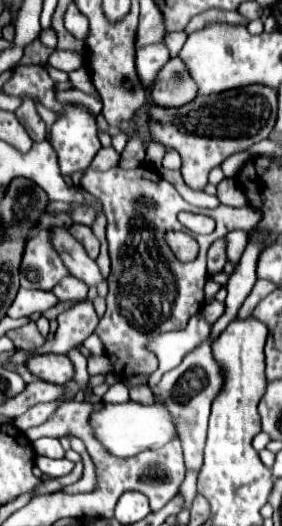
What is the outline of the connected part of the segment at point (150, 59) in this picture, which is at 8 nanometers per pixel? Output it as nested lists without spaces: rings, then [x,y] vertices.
[[[163,42],[145,46],[135,56],[135,70],[143,82],[143,88],[149,88],[151,82],[157,78],[157,72],[167,64],[169,50]]]

